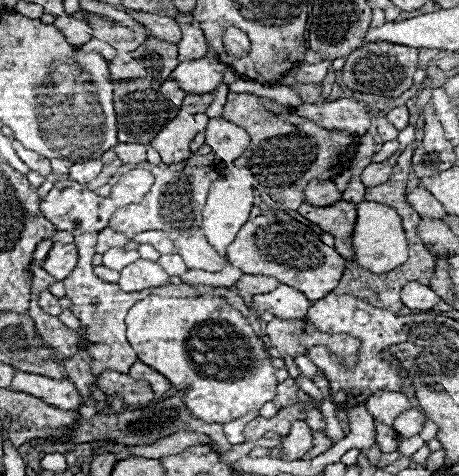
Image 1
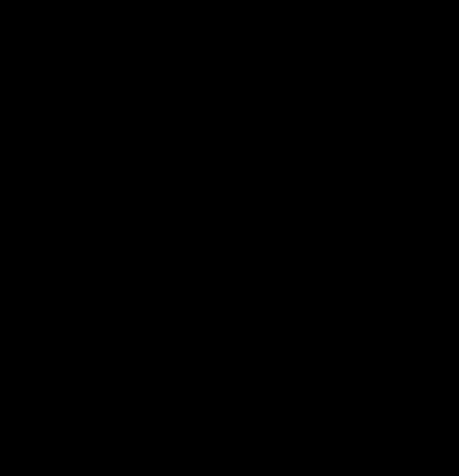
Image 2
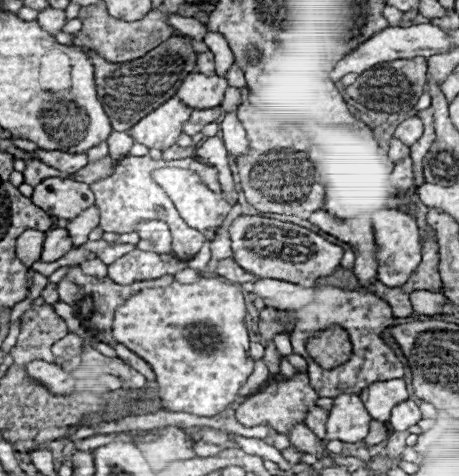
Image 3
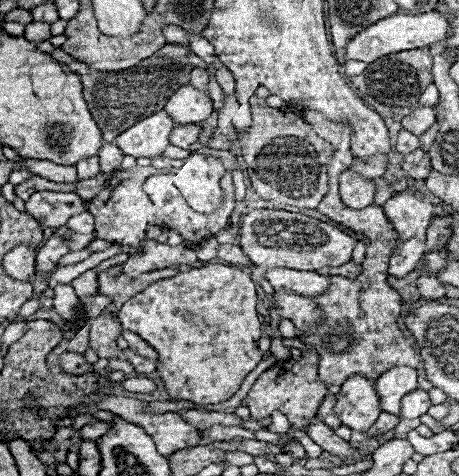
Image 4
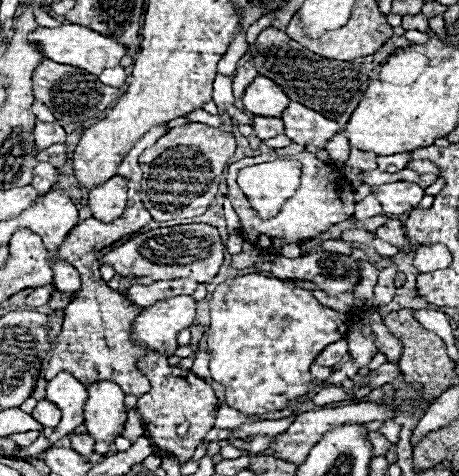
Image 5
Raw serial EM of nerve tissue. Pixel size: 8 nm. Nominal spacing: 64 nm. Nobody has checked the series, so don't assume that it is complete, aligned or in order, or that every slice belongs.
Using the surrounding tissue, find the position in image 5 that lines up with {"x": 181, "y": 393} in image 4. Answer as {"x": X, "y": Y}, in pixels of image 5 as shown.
{"x": 285, "y": 404}

